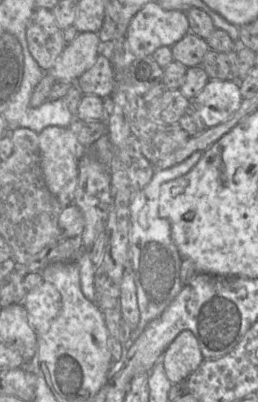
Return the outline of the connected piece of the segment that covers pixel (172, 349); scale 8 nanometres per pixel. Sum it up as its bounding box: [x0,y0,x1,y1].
[163,331,203,384]

